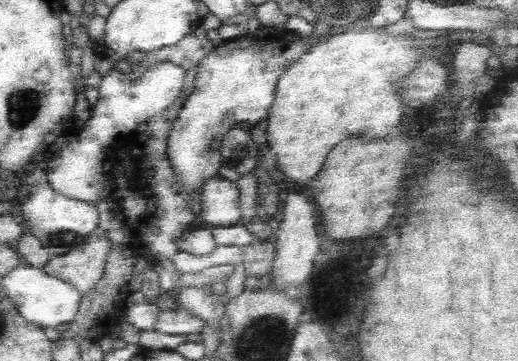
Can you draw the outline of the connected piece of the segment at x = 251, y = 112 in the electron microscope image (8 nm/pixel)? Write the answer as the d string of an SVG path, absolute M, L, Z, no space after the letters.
M286 26L282 30L270 27L262 33L248 32L235 40L223 41L198 62L193 91L172 121L171 132L167 138L167 157L182 187L192 193L200 192L208 178L218 175L218 170L222 167L220 146L223 136L231 128L251 127L267 116L270 104L275 98L280 74L310 48L305 38L288 30Z

